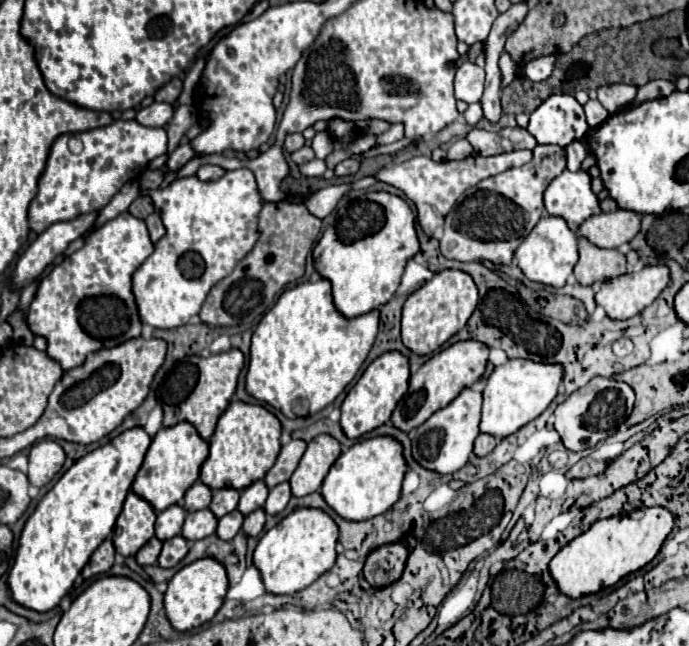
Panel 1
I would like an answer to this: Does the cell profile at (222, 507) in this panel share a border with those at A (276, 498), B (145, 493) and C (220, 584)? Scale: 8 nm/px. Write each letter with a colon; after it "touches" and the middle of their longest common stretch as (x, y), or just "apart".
A: apart
B: apart
C: apart

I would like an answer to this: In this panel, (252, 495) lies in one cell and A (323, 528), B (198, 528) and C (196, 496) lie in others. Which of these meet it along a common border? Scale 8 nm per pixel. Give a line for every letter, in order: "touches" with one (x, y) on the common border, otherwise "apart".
A: apart
B: apart
C: apart

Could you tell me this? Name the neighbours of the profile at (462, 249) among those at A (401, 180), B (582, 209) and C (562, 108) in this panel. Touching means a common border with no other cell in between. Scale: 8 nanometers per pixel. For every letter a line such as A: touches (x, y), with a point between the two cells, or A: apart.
A: touches (481, 181)
B: touches (547, 187)
C: touches (553, 144)

